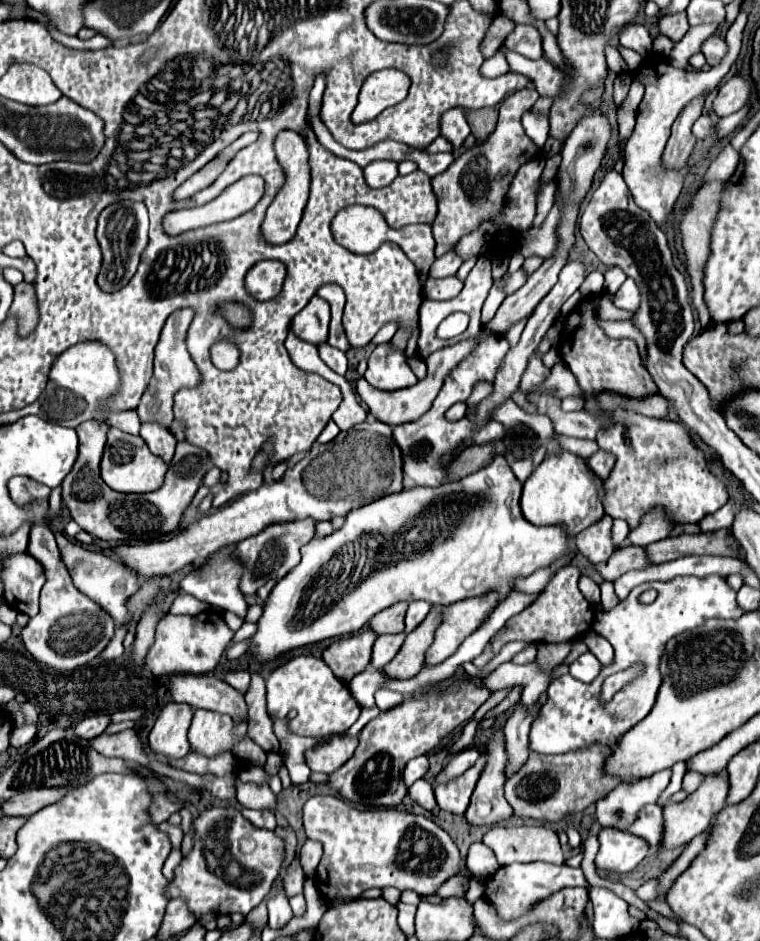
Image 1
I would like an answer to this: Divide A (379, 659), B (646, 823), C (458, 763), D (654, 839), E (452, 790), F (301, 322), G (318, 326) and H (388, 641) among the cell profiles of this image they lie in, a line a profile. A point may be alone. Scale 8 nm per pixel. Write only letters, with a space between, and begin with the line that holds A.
A H
B D
C
E
F G

